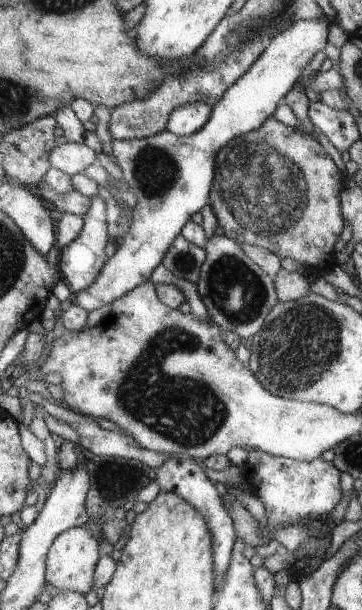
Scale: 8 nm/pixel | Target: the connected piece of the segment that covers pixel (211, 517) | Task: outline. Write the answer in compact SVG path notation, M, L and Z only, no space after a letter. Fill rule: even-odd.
M175 454L171 456L161 468L157 470L155 480L160 486L162 492L178 493L183 500L194 505L203 517L206 517L207 524L210 527L211 536L214 539L214 575L215 588L218 589L221 584L225 584L225 572L231 564L231 555L233 554L234 544L237 542L237 533L234 527L234 521L231 520L230 512L227 512L226 505L223 504L222 498L219 497L215 482L211 481L203 472L199 461Z

